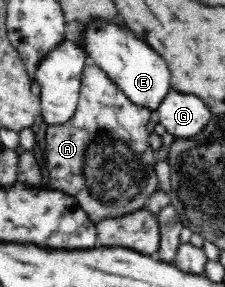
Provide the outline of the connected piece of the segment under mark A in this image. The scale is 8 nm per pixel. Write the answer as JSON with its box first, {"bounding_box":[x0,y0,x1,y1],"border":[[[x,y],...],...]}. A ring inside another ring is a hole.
{"bounding_box":[46,62,161,224],"border":[[[88,62],[83,71],[74,117],[66,125],[46,129],[46,162],[50,182],[48,189],[76,198],[80,208],[88,212],[92,224],[146,209],[149,200],[161,190],[156,175],[157,157],[148,144],[149,133],[146,131],[150,116],[147,108],[132,104],[106,73],[97,65]]]}

